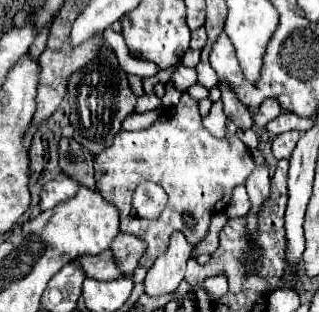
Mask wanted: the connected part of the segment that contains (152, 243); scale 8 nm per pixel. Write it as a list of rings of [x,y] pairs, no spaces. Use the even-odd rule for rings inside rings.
[[[187,92],[181,94],[177,106],[163,108],[159,118],[145,130],[125,132],[121,130],[113,144],[95,156],[95,180],[101,196],[117,206],[119,210],[119,230],[123,234],[135,234],[145,242],[143,258],[139,266],[151,268],[155,258],[167,250],[171,232],[179,230],[185,234],[187,242],[195,248],[209,232],[213,214],[223,212],[229,206],[233,188],[245,184],[253,170],[253,158],[249,148],[233,134],[225,138],[215,138],[203,124],[199,116],[199,102]],[[151,180],[161,184],[169,194],[169,204],[157,220],[145,220],[133,210],[133,190],[139,182]],[[183,212],[191,212],[197,220],[197,228],[187,228],[181,220]]]

